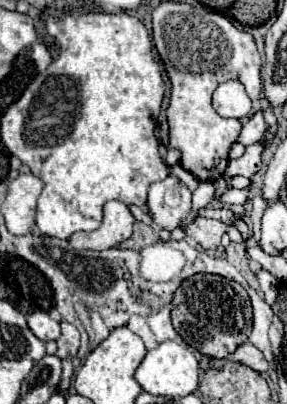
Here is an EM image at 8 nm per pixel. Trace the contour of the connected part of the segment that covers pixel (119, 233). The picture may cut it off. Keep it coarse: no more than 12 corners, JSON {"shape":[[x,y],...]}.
{"shape":[[118,200],[104,206],[102,226],[74,232],[76,250],[108,250],[132,236],[134,216]]}

